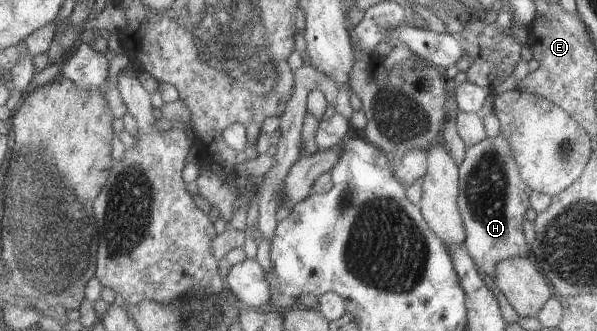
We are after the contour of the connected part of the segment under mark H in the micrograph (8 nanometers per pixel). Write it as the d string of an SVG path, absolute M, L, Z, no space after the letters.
M498 133L490 139L484 138L465 148L465 156L458 169L457 187L456 203L465 229L463 244L476 271L478 271L478 275L480 275L480 279L482 279L482 283L486 285L484 280L489 277L496 287L496 281L494 281L496 263L500 263L508 257L524 257L530 254L528 245L524 241L522 219L524 219L526 209L529 208L528 195L531 193L531 189L518 177L516 161L514 161L510 145L502 133Z

